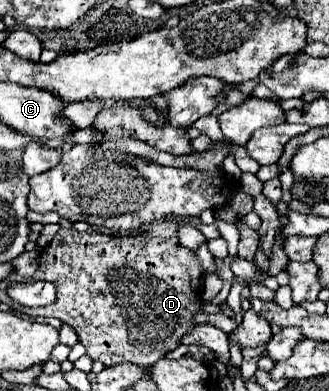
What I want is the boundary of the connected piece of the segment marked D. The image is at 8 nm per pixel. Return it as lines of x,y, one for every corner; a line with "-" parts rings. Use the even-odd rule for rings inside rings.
154,221
144,233
130,237
112,237
102,233
78,233
74,229
60,229
54,241
40,251
40,267
34,281
50,281
56,285
56,301
38,307
38,317
56,317
70,325
78,341
86,347
86,355
102,361
106,367
118,363
136,363
152,367
168,349
178,347
184,333
194,327
192,315
202,307
202,269
196,253
178,245
178,225
172,221

